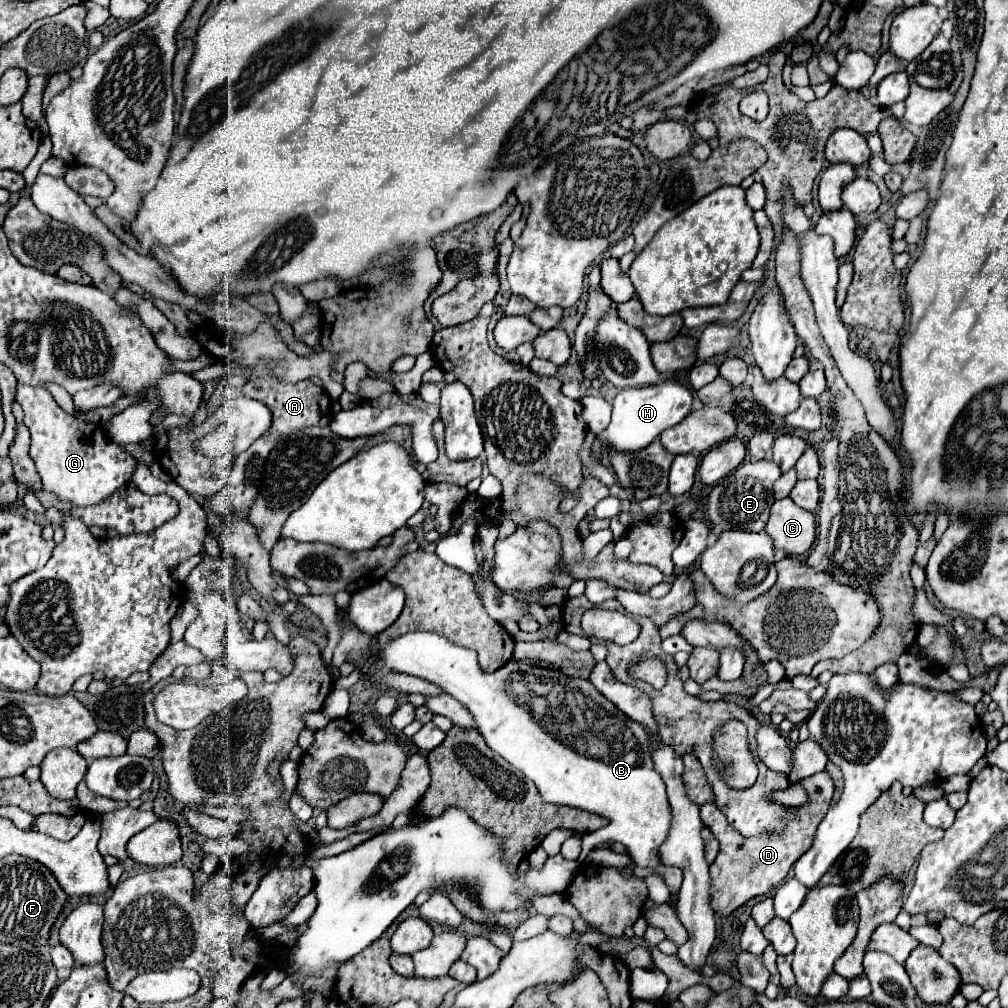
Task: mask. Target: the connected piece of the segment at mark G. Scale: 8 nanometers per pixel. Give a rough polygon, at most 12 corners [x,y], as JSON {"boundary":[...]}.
{"boundary":[[18,384],[44,490],[74,506],[130,482],[104,424]]}

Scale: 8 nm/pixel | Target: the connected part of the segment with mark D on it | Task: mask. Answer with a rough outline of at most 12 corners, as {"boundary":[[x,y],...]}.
{"boundary":[[804,778],[808,804],[780,832],[744,838],[713,803],[700,807],[720,842],[710,904],[726,918],[776,888],[812,846],[834,780]]}

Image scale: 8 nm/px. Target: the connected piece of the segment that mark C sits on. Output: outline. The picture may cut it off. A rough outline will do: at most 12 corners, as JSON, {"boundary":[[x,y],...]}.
{"boundary":[[776,500],[766,532],[776,550],[806,554],[816,538],[814,514]]}

